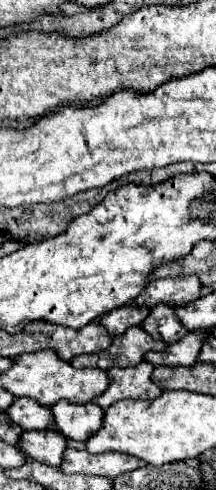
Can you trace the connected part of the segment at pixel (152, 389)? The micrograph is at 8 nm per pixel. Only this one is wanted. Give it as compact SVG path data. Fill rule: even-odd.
M142 361L136 367L112 367L106 371L110 385L104 395L96 397L96 405L102 409L108 409L112 403L122 401L122 399L156 399L164 393L162 387L154 385L150 375L154 367L148 361Z

